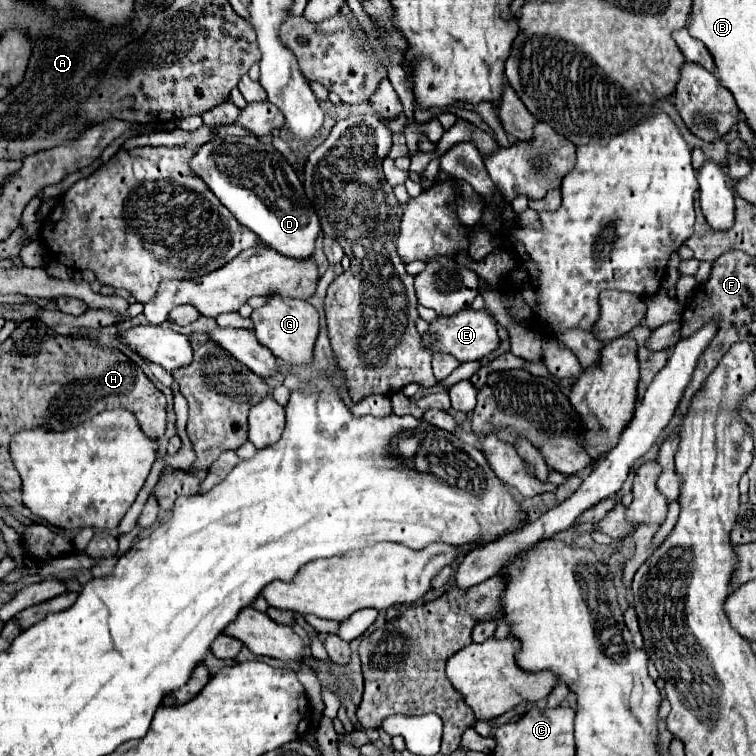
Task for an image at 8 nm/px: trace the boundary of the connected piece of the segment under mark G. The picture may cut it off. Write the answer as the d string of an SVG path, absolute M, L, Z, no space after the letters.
M279 294L265 296L265 306L251 312L255 334L263 346L267 346L273 356L281 358L285 364L307 364L311 362L313 344L319 332L319 314L307 300L287 298Z

